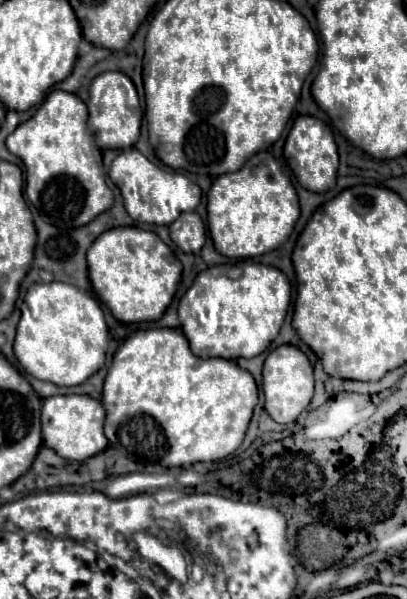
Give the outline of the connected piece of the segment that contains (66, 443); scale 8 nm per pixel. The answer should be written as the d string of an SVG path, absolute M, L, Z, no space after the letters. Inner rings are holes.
M56 395L42 403L42 439L44 445L54 449L60 457L70 461L84 461L106 449L104 435L104 407L88 395Z

